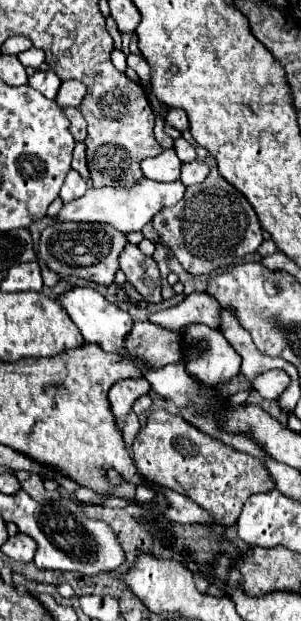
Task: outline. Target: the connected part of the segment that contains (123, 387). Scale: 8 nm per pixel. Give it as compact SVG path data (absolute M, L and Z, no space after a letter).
M145 378L119 380L111 386L111 390L109 390L109 408L111 408L119 428L123 426L123 420L133 410L135 402L141 396L147 396L147 394L149 394L149 382L145 382Z

